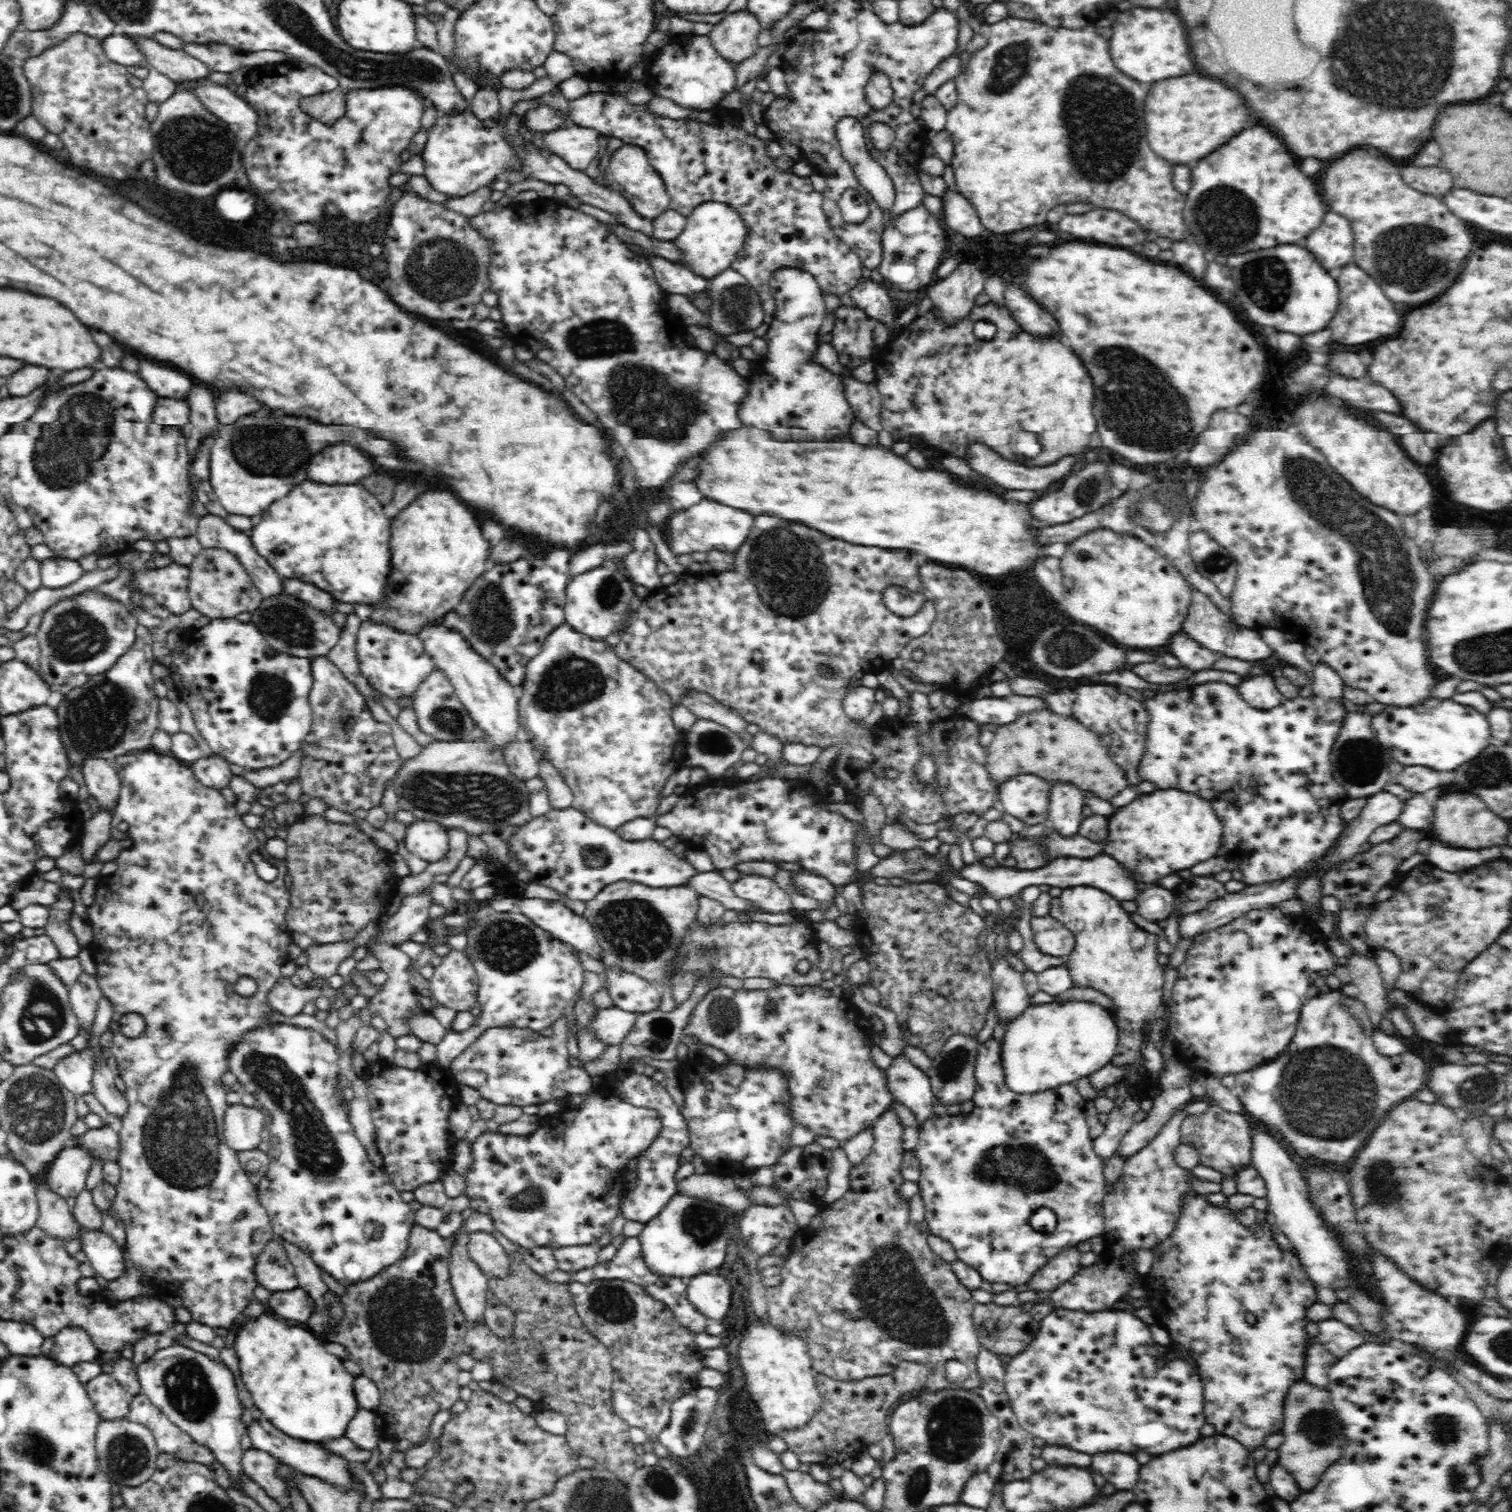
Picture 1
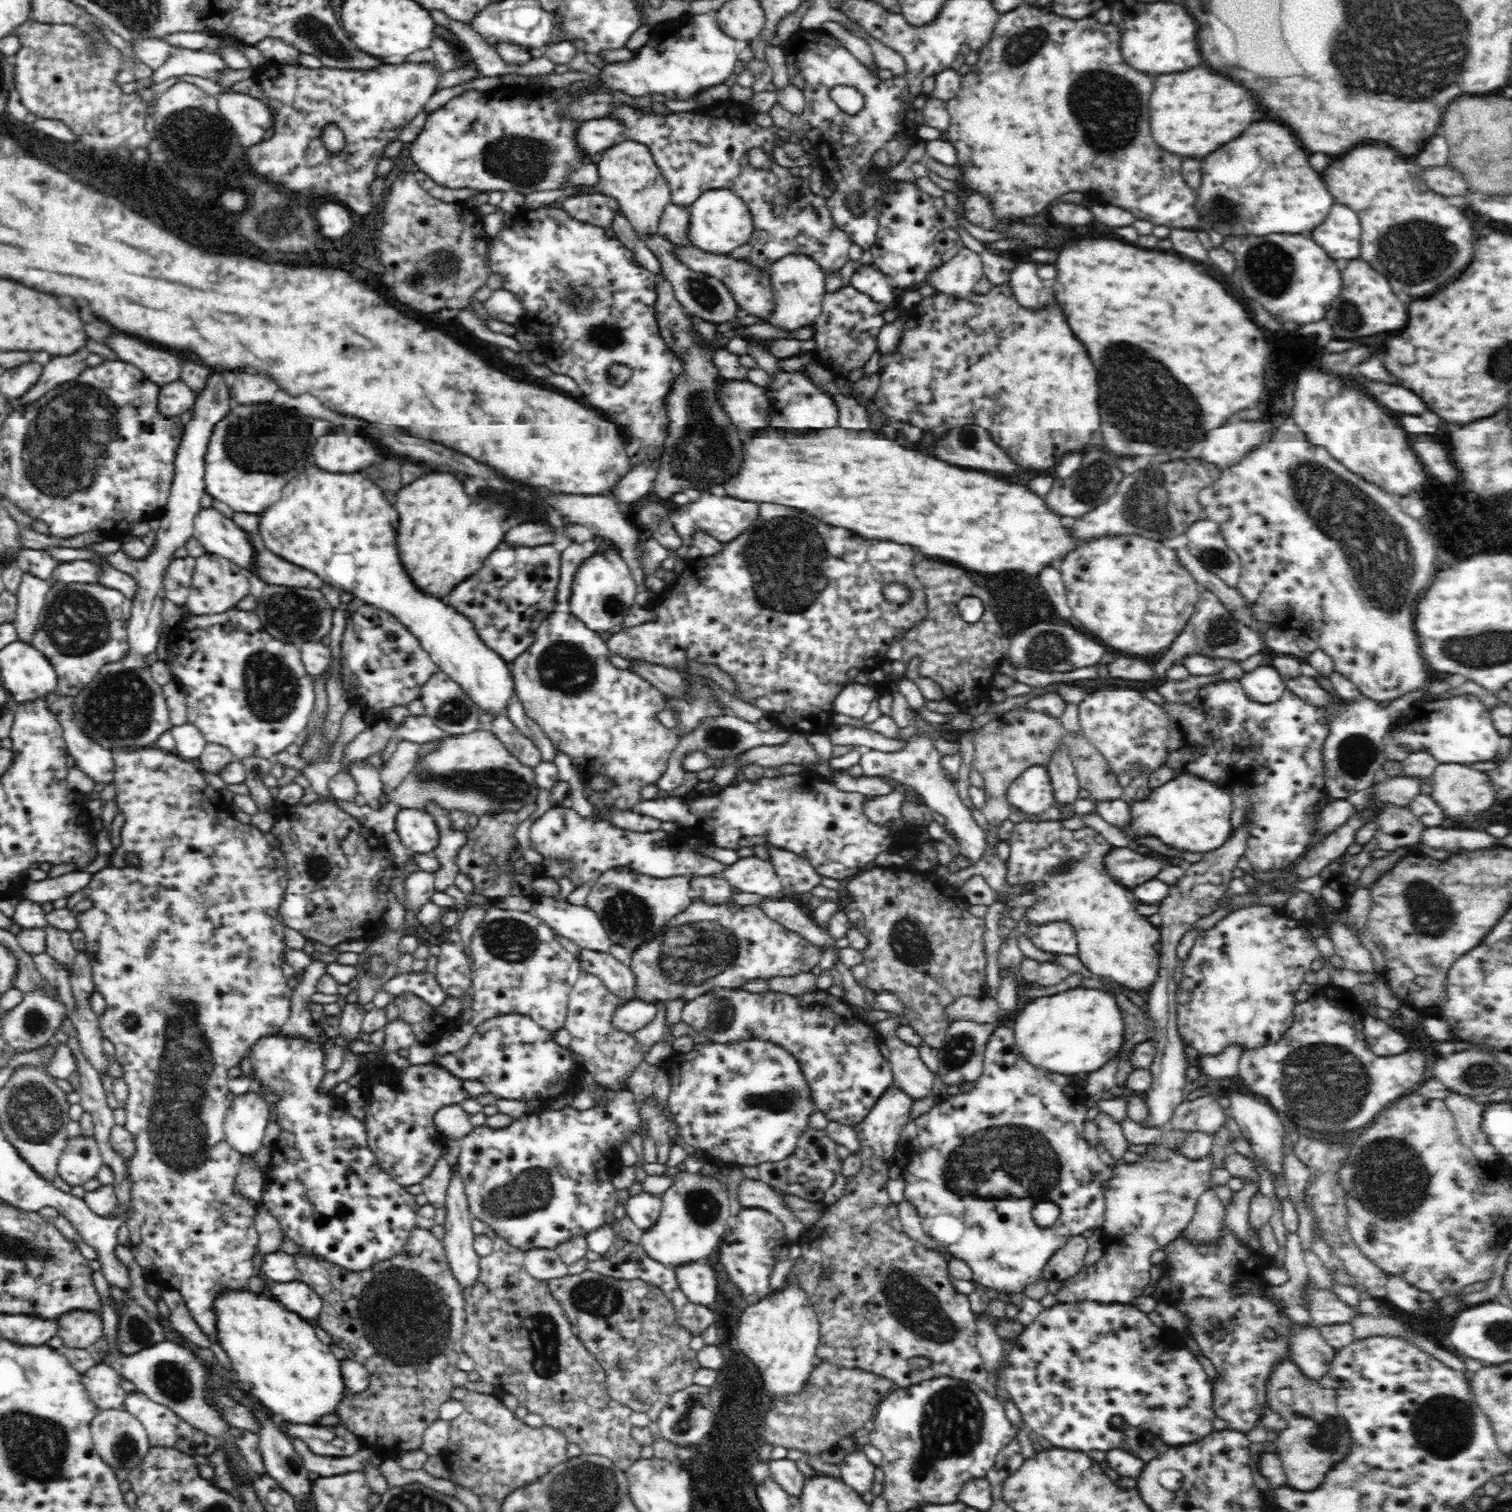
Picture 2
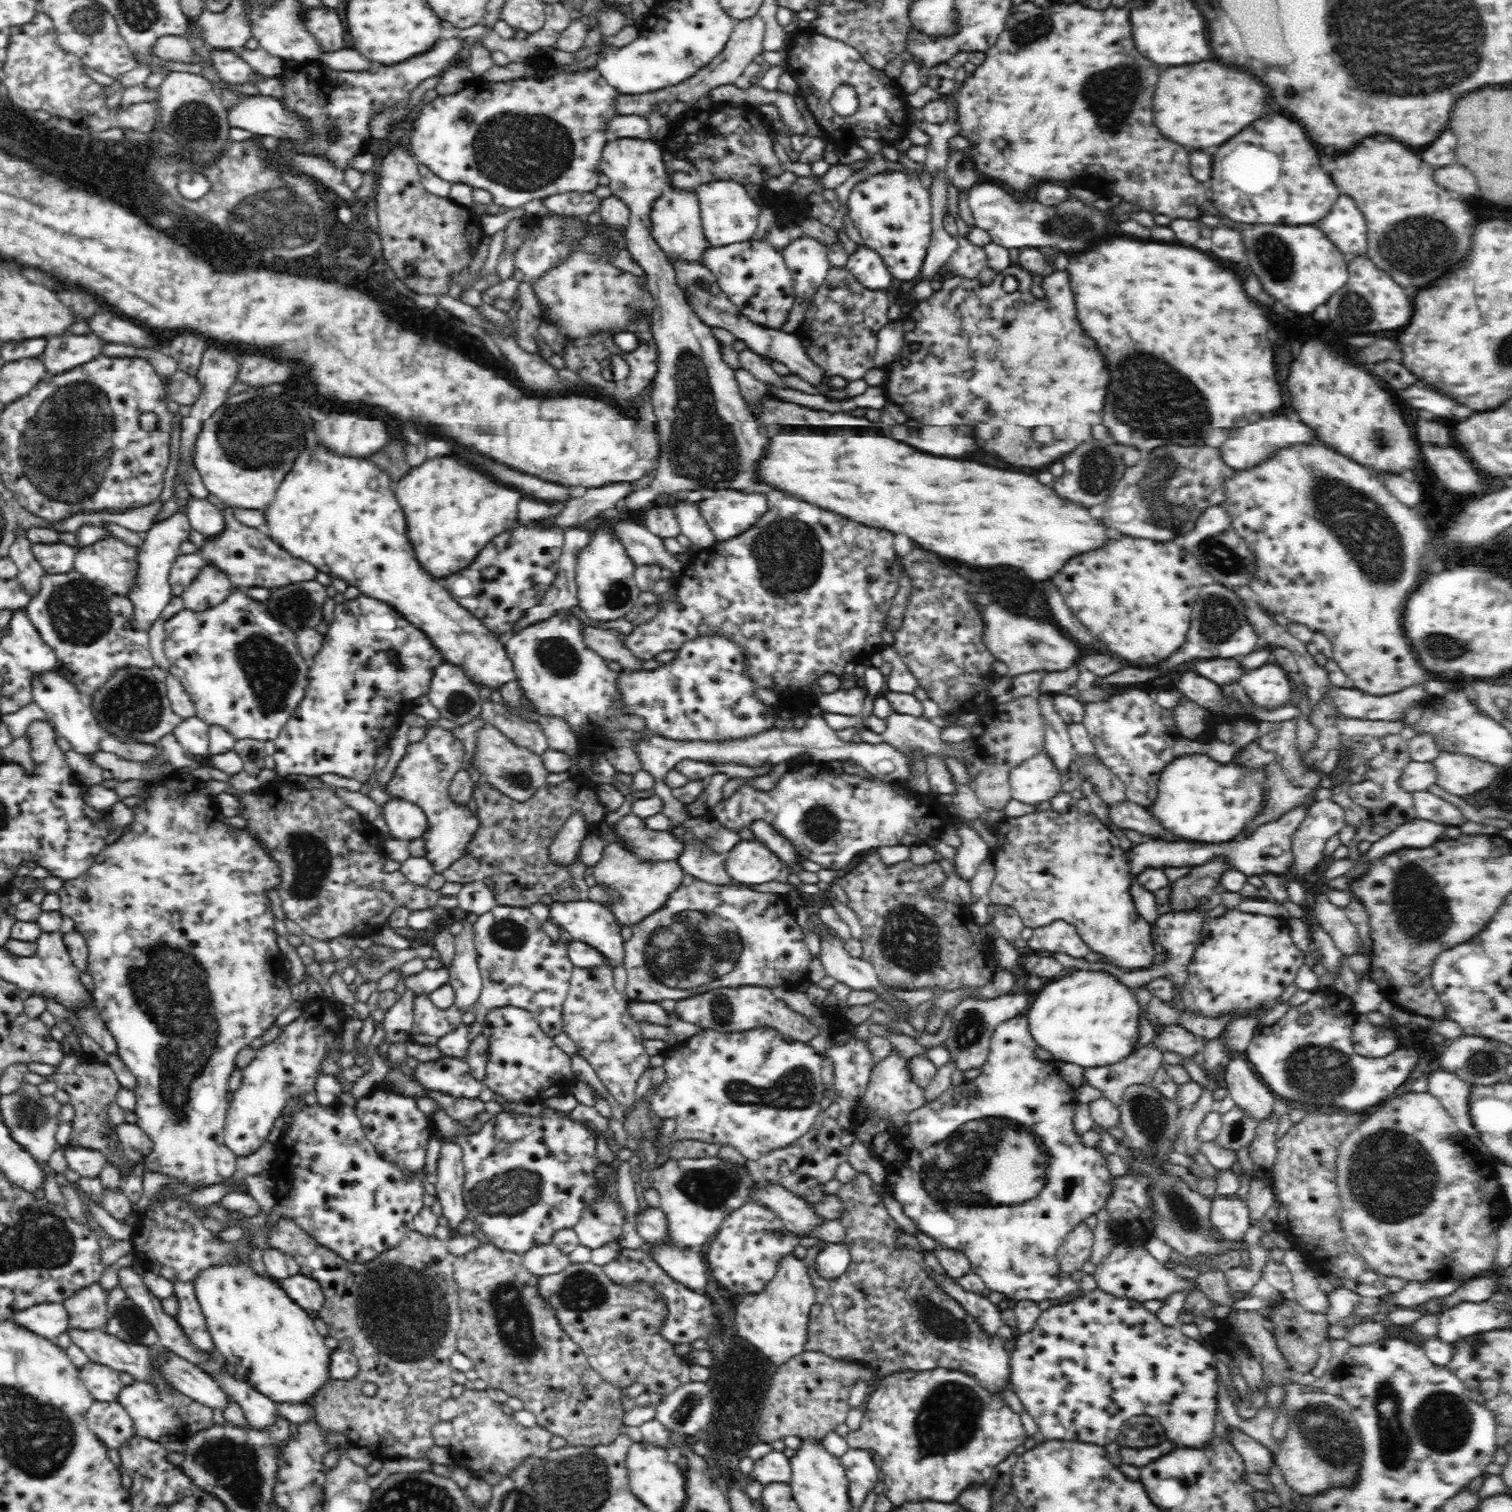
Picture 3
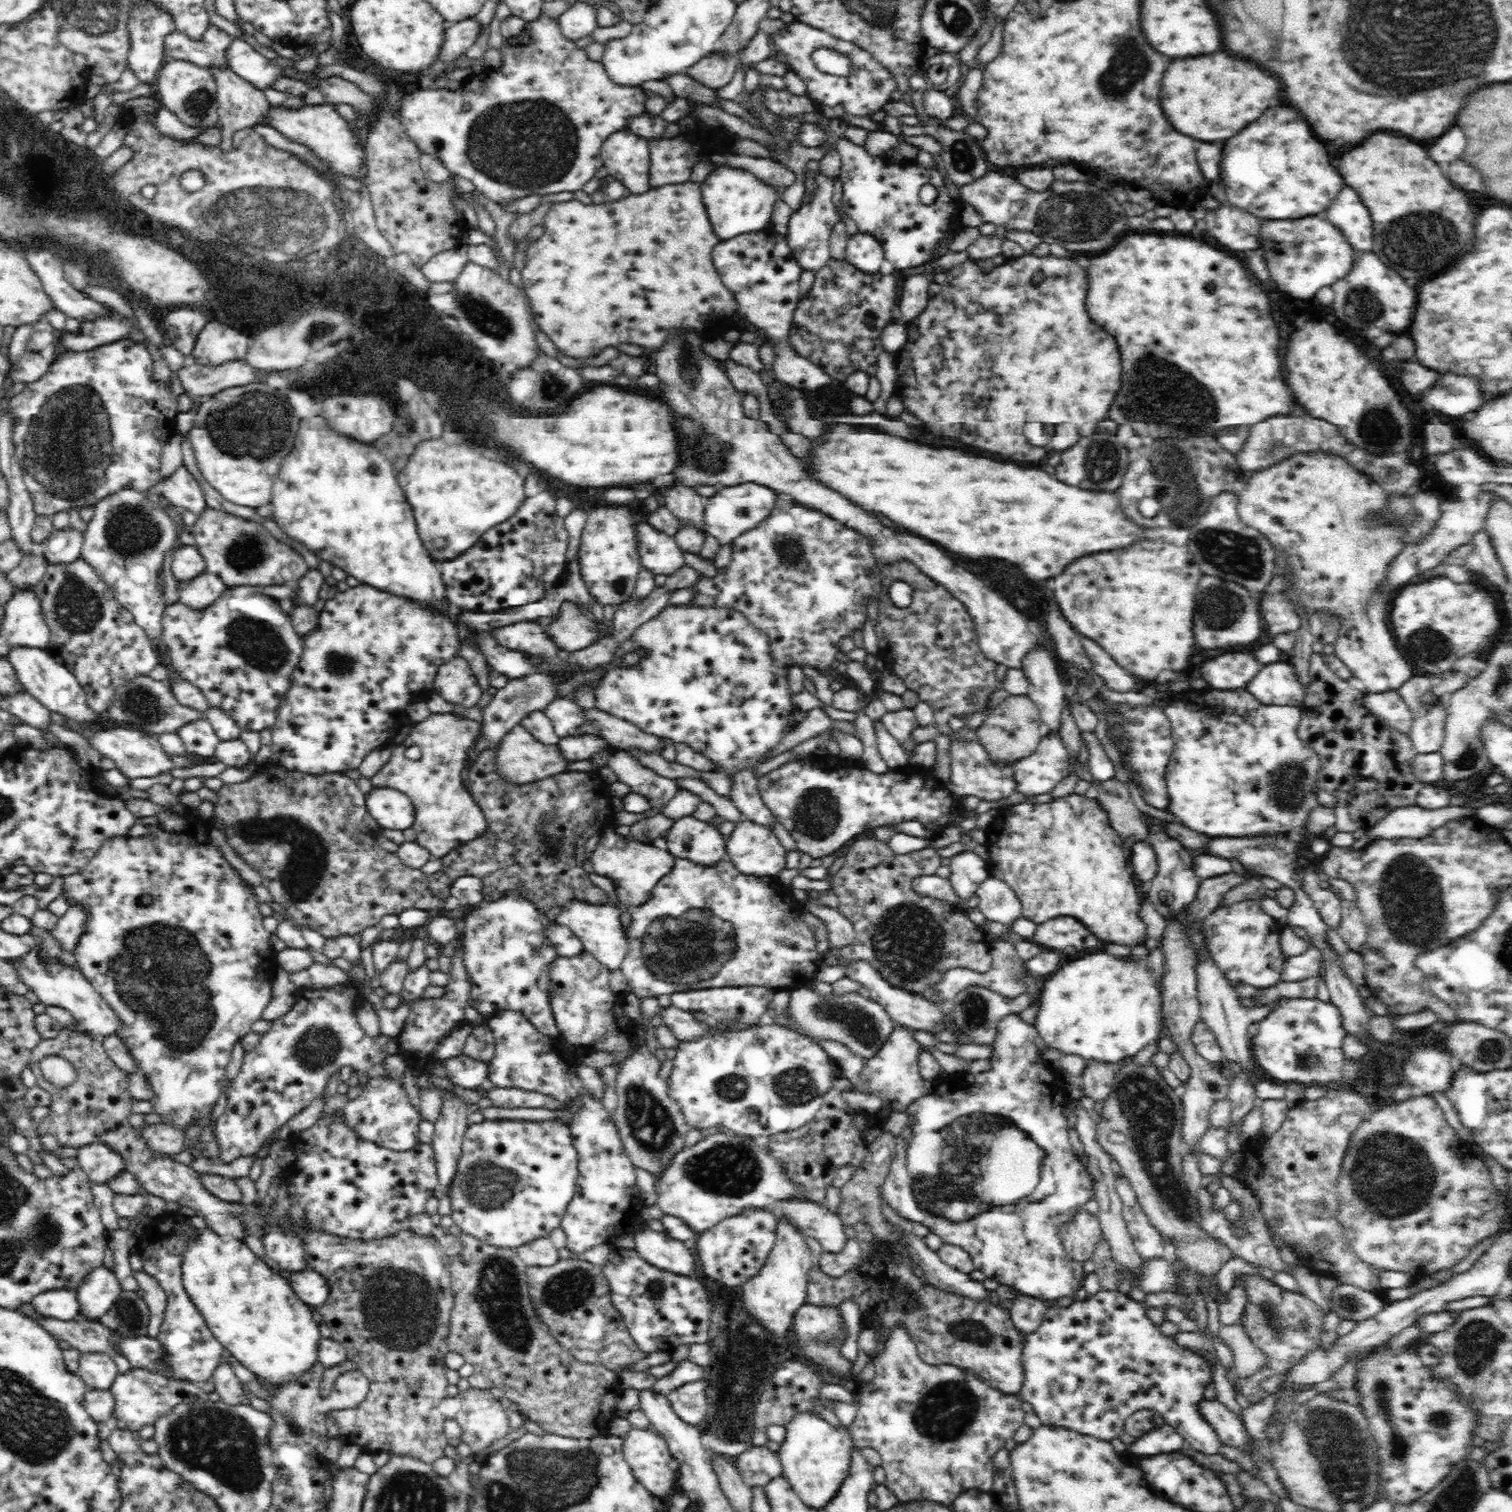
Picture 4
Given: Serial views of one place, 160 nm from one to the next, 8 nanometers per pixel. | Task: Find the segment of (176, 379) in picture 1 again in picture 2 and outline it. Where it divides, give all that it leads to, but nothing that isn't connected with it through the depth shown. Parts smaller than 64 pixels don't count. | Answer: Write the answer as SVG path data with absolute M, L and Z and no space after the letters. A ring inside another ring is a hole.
M110 332L106 336L106 346L116 352L120 360L130 362L142 369L148 379L160 386L179 377L179 360L174 354L150 346L144 340L134 338L132 334Z

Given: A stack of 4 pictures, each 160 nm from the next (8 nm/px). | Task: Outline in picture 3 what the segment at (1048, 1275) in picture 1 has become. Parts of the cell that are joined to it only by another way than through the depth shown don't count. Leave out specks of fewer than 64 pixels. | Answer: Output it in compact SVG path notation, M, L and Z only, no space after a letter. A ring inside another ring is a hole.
M1078 1224L1061 1243L1057 1261L1062 1275L1065 1272L1073 1273L1081 1270L1090 1259L1094 1243L1093 1229L1088 1224Z

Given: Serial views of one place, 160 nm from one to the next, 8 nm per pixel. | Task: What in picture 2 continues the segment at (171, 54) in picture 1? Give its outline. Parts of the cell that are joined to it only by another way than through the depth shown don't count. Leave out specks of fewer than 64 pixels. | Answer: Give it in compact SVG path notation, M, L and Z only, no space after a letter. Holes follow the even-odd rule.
M184 47L176 50L164 65L158 70L150 71L148 76L155 83L172 76L180 77L186 74L218 82L228 72L228 68L224 57L216 51Z

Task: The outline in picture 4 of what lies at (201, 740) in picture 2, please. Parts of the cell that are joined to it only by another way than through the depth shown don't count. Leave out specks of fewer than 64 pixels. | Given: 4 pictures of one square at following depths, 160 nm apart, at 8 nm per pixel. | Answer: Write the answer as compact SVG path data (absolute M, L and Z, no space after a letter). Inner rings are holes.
M207 718L189 722L179 728L177 733L184 742L187 751L201 757L211 758L216 755L215 748L221 742Z

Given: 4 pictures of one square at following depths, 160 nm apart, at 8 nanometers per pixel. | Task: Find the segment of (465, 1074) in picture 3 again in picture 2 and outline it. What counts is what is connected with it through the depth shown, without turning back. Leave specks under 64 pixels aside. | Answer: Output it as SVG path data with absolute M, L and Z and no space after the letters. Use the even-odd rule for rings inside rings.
M434 1062L410 1065L390 1076L370 1077L364 1089L368 1097L364 1120L367 1141L380 1166L400 1185L420 1184L440 1156L441 1146L449 1138L437 1130L433 1116L443 1106L468 1099L468 1089L462 1082L464 1079Z

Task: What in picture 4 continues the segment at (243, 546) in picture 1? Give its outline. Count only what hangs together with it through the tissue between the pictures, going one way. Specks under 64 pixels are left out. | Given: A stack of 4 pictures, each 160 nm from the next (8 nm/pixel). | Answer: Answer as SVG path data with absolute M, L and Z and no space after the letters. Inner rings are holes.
M184 463L174 470L174 474L162 478L147 491L152 496L162 494L180 510L188 510L197 516L206 505L200 484L196 482L194 474L190 474L190 470L186 469Z

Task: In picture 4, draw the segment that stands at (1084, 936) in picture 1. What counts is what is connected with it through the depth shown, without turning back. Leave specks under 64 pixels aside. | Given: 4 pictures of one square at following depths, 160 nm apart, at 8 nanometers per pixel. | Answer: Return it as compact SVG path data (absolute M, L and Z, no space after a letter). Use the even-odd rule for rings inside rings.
M1076 793L1069 794L1064 798L1053 799L1052 802L1046 802L1046 804L1032 804L1032 802L1020 802L1020 804L1014 804L1007 810L998 810L994 821L984 829L987 834L986 846L990 851L990 871L992 876L1006 882L1018 899L1021 902L1021 913L1024 917L1040 924L1056 917L1071 916L1076 919L1080 919L1083 923L1086 923L1100 940L1113 944L1122 944L1125 946L1137 946L1142 944L1146 939L1146 923L1140 917L1140 908L1144 904L1144 895L1142 895L1139 886L1136 886L1130 870L1128 870L1128 862L1126 862L1126 854L1124 850L1120 848L1120 840L1122 836L1113 829L1113 826L1109 822L1108 814L1104 811L1104 808L1100 806L1098 798L1086 798L1085 795Z

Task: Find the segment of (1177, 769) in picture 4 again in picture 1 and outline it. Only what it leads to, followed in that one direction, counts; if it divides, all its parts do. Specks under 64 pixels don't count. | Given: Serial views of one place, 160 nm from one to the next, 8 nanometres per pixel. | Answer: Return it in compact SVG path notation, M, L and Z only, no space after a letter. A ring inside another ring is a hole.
M1176 787L1157 788L1154 792L1139 794L1110 818L1108 842L1103 852L1136 870L1138 880L1152 882L1174 870L1190 868L1196 862L1216 856L1224 834L1222 822L1210 799Z

